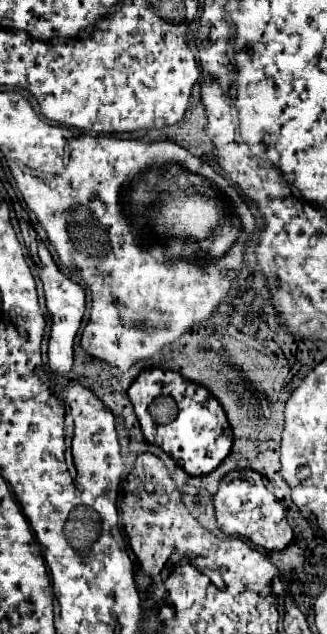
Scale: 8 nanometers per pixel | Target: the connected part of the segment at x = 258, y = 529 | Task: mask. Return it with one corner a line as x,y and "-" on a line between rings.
233,470
223,480
213,498
217,526
231,536
243,536
251,540
255,546
263,546
265,550
283,550
293,540
293,530
287,524
287,516
283,506
277,502
273,492
265,486
261,474
253,470

